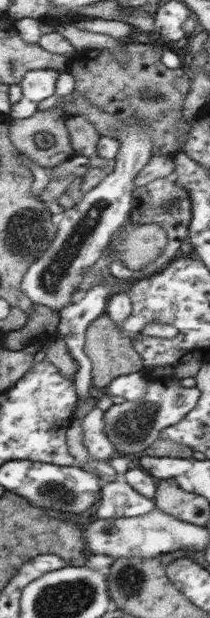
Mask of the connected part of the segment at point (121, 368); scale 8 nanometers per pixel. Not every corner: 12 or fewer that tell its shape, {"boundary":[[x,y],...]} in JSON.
{"boundary":[[103,313],[86,329],[92,385],[143,368],[131,338]]}

